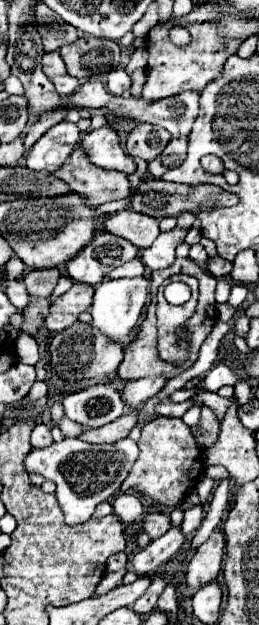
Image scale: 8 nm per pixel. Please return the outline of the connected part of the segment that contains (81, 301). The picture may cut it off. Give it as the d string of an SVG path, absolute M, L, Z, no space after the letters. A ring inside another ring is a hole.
M74 283L68 293L60 295L50 306L45 326L53 333L58 333L78 321L78 315L92 305L94 287Z

